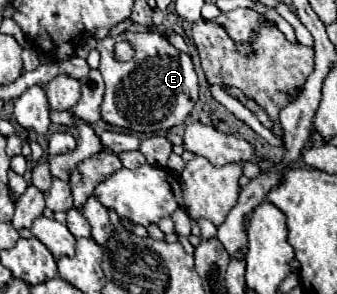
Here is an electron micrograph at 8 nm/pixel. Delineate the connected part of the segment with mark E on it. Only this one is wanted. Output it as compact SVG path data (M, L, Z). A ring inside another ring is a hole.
M125 31L117 37L105 37L97 41L97 51L101 53L99 71L105 81L105 97L101 103L105 123L139 133L153 133L181 125L193 111L199 93L193 61L157 31ZM115 41L129 41L135 47L135 57L127 63L115 61Z

